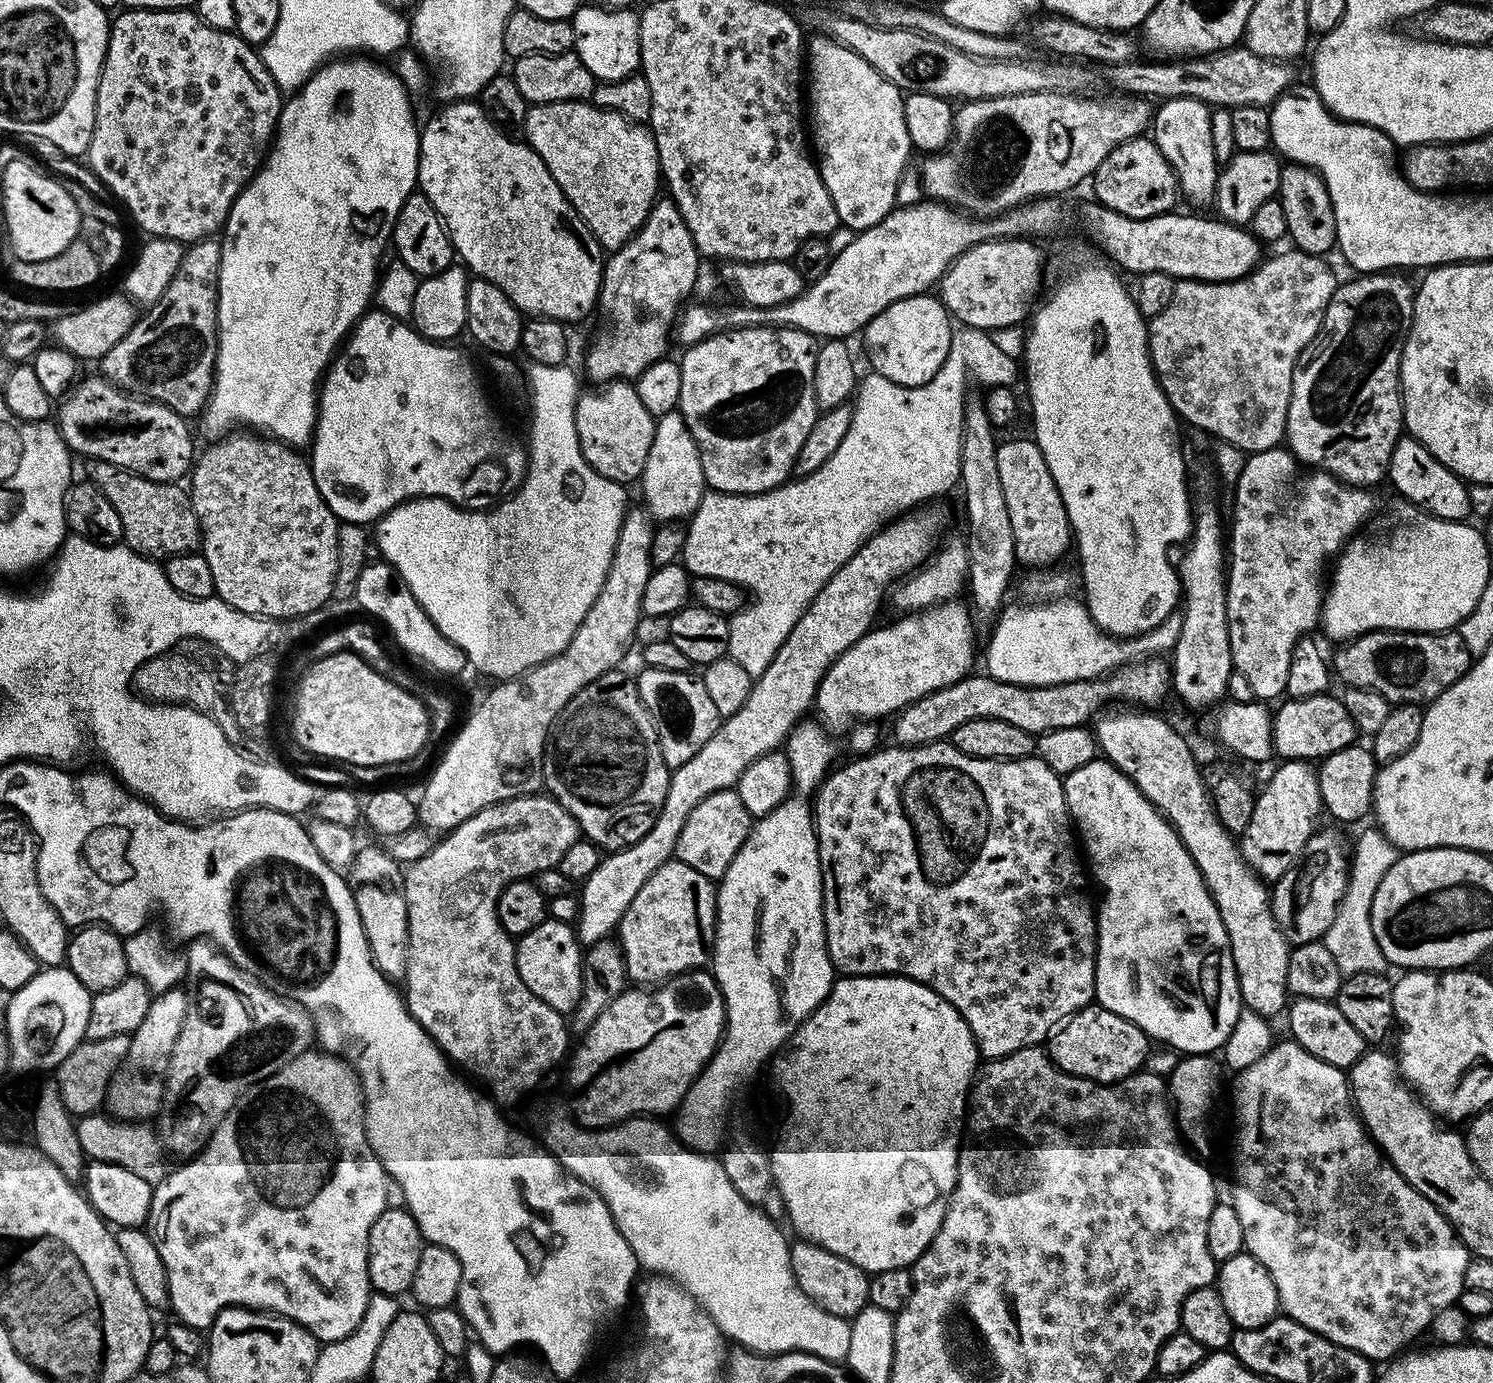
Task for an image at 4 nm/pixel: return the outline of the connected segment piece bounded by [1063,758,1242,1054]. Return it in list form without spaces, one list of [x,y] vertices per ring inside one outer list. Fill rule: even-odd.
[[[1095,758],[1086,762],[1073,772],[1063,777],[1064,797],[1068,807],[1068,815],[1072,818],[1075,831],[1082,841],[1086,853],[1086,864],[1090,869],[1093,881],[1100,883],[1104,897],[1098,900],[1096,912],[1096,998],[1095,1003],[1101,1008],[1110,1010],[1122,1018],[1126,1018],[1134,1026],[1138,1026],[1153,1041],[1161,1040],[1161,1045],[1180,1054],[1212,1054],[1223,1049],[1238,1022],[1242,1009],[1238,974],[1234,970],[1234,958],[1230,950],[1230,938],[1226,926],[1222,922],[1222,914],[1218,914],[1218,906],[1182,838],[1172,828],[1172,823],[1154,807],[1138,790],[1138,786],[1126,774],[1122,774],[1109,760]]]

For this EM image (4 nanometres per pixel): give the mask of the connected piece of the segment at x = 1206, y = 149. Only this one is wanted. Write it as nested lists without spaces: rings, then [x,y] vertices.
[[[1178,96],[1165,100],[1155,109],[1150,125],[1151,139],[1155,140],[1158,150],[1176,175],[1180,183],[1180,196],[1192,204],[1211,205],[1216,199],[1216,178],[1218,165],[1214,154],[1214,142],[1210,138],[1209,105],[1194,98]]]

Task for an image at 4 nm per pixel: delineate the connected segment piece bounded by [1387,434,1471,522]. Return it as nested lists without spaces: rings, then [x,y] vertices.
[[[1411,434],[1401,435],[1400,441],[1394,446],[1394,454],[1390,454],[1390,466],[1387,479],[1392,480],[1394,487],[1400,491],[1399,495],[1409,504],[1415,504],[1421,512],[1427,512],[1430,516],[1437,516],[1443,520],[1467,521],[1471,513],[1469,485],[1456,476],[1442,462],[1438,462]]]

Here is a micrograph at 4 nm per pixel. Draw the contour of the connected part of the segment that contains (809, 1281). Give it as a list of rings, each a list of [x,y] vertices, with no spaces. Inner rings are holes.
[[[803,1238],[797,1239],[791,1245],[791,1249],[792,1269],[798,1286],[822,1310],[826,1310],[835,1316],[853,1318],[869,1305],[869,1273],[863,1272],[858,1266],[854,1266],[854,1262],[850,1262],[822,1246],[811,1244],[810,1241]]]

